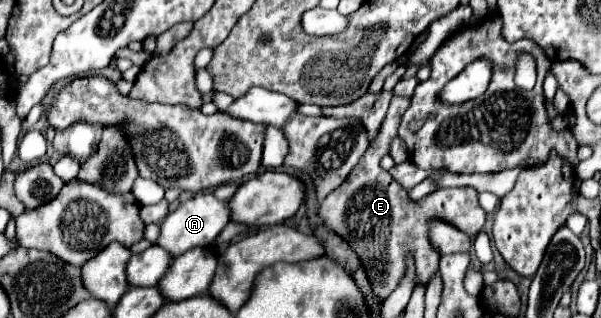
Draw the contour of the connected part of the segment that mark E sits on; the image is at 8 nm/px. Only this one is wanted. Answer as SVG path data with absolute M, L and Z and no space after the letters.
M393 97L389 103L389 111L379 127L379 133L371 141L369 149L365 151L363 159L355 165L355 169L347 175L347 179L333 189L327 199L321 203L321 217L325 219L327 227L333 229L337 235L347 239L351 247L359 253L367 275L373 285L375 297L389 297L389 293L397 287L403 271L405 271L405 253L415 255L417 265L417 281L427 283L427 279L439 267L439 255L429 247L427 241L427 221L429 219L447 219L455 227L468 227L468 235L475 238L485 225L485 211L479 205L477 191L473 187L453 187L453 189L439 189L431 195L423 197L421 201L411 201L407 191L395 183L385 171L379 161L383 155L389 153L391 141L399 133L401 115L409 107L409 97Z

